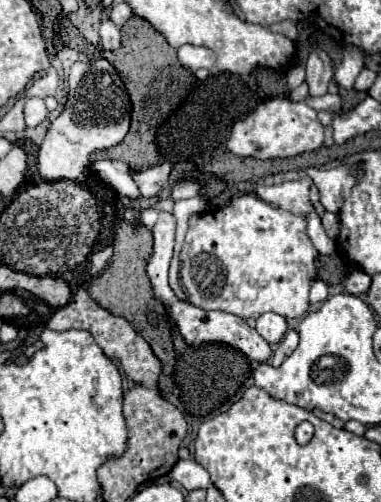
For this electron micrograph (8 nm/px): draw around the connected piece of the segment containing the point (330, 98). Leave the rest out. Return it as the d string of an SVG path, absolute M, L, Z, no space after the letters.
M325 93L321 97L307 97L305 103L309 107L313 107L315 111L323 111L323 109L335 111L335 113L341 111L341 99L339 99L339 95L331 95L331 93Z

